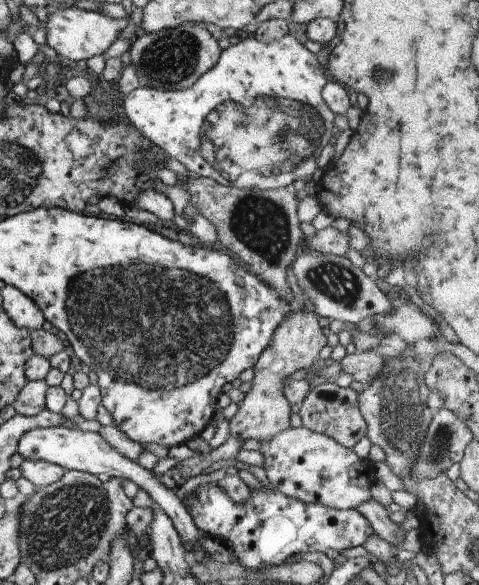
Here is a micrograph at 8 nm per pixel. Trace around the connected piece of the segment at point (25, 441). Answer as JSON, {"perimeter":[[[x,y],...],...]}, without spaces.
{"perimeter":[[[48,427],[45,429],[37,428],[23,434],[16,445],[16,452],[23,459],[31,461],[43,460],[47,463],[67,469],[68,471],[80,471],[97,477],[98,474],[107,474],[107,476],[117,477],[119,479],[133,482],[137,489],[143,490],[153,505],[157,506],[168,518],[179,536],[180,540],[188,542],[191,545],[189,557],[195,561],[209,559],[204,556],[203,550],[195,542],[202,535],[193,525],[189,514],[179,498],[175,496],[173,490],[166,488],[158,478],[149,470],[139,466],[135,461],[127,459],[125,456],[116,452],[103,438],[95,432],[83,432],[78,428]]]}

